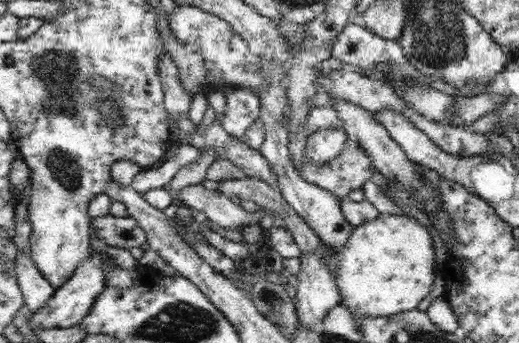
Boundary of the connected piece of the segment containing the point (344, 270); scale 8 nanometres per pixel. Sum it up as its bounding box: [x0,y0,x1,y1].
[336,213,438,319]

